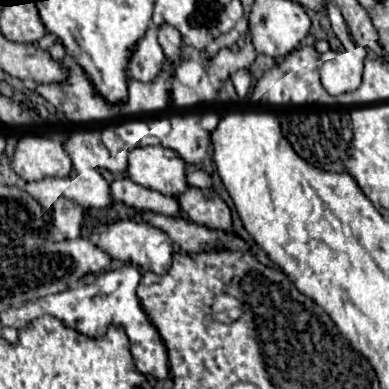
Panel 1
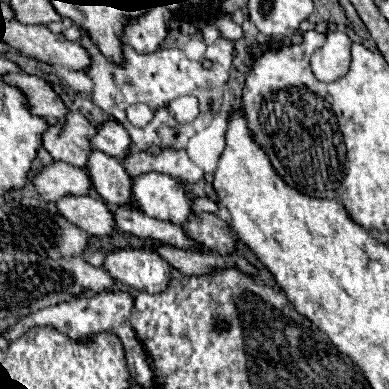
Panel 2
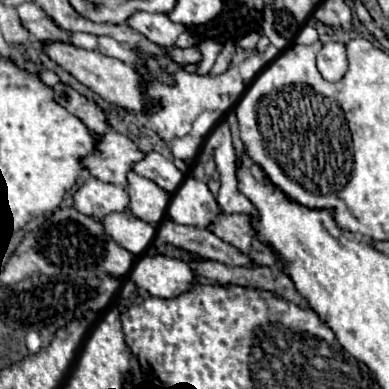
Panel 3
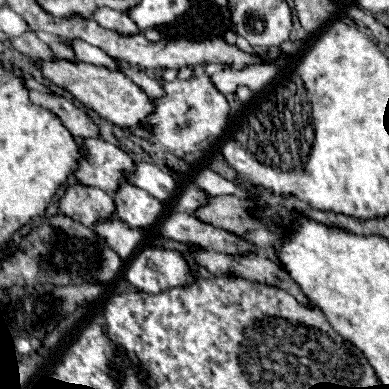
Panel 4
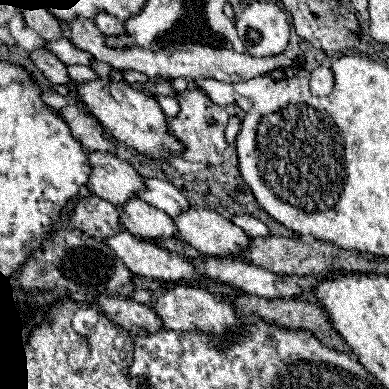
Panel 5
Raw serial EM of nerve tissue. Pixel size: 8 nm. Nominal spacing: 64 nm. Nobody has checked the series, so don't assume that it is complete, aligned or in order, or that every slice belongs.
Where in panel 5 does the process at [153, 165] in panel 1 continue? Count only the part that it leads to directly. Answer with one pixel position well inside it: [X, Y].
[206, 230]

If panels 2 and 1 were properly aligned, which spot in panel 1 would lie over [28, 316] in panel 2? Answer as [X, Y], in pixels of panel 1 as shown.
[36, 302]

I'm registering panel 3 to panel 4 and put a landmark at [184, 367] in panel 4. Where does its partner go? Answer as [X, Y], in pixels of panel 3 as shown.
[197, 379]

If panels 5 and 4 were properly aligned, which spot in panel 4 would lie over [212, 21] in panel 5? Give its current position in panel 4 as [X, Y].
[209, 11]

